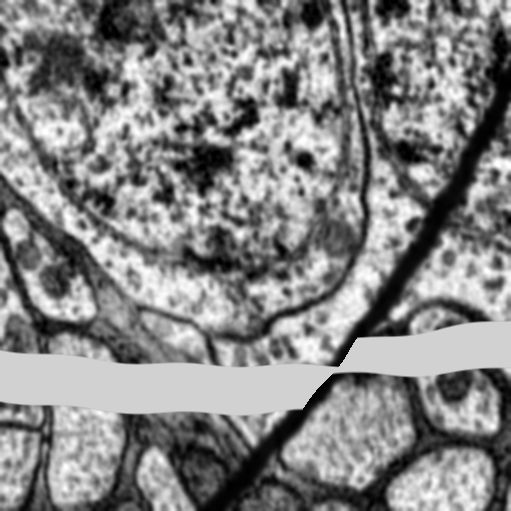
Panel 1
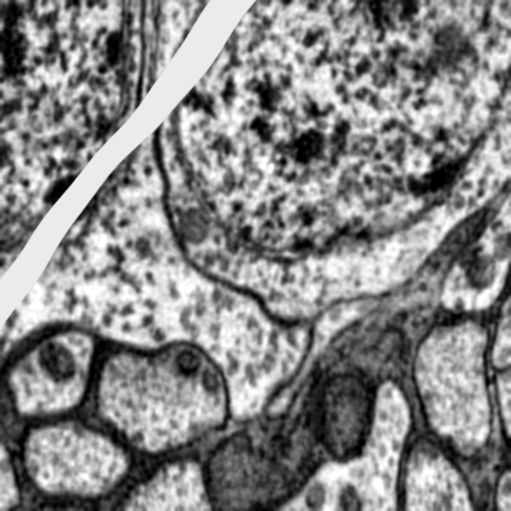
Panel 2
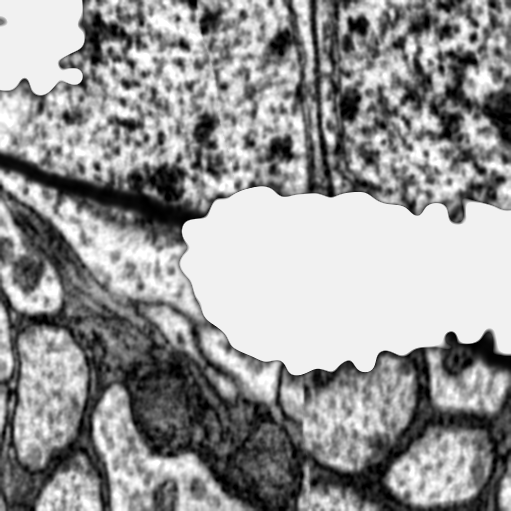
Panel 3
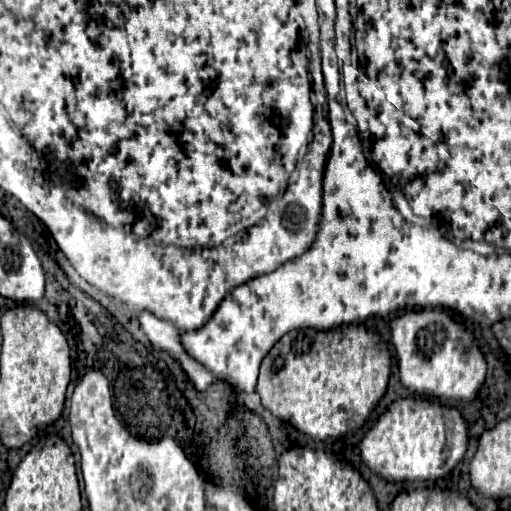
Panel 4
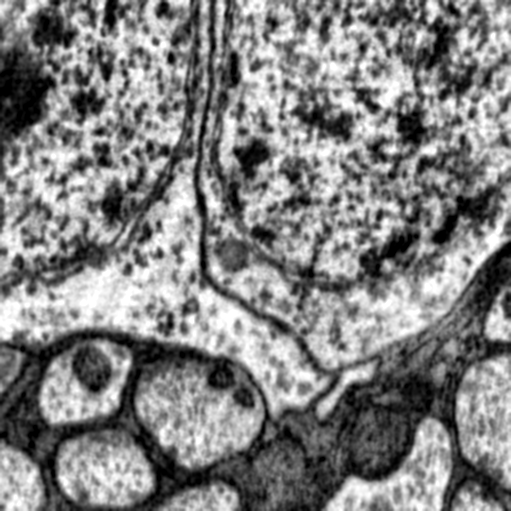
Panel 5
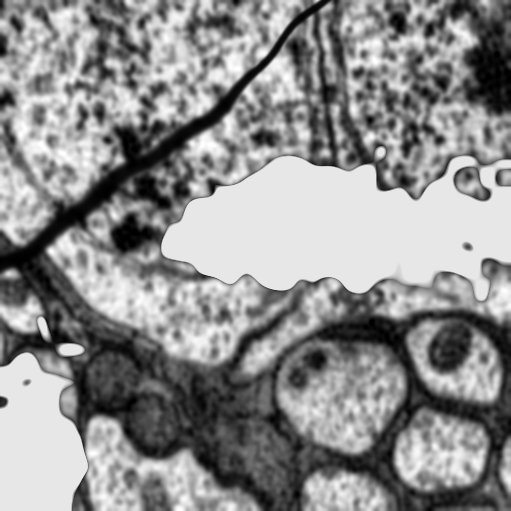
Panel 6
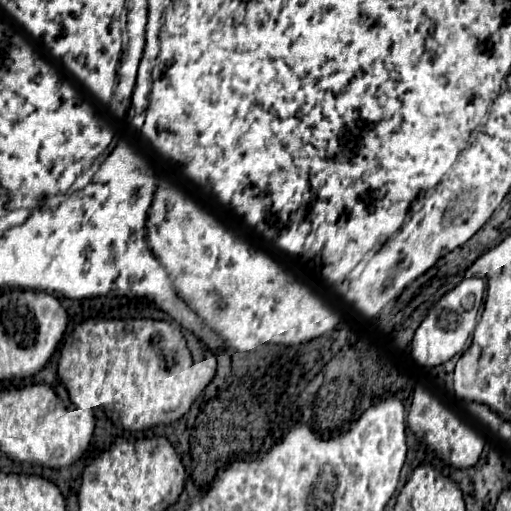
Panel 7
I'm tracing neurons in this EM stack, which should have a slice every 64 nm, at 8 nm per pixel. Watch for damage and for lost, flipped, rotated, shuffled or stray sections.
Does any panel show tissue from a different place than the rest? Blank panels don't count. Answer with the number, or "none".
none

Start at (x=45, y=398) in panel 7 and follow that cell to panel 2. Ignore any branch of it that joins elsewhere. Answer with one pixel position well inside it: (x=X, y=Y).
(x=63, y=458)

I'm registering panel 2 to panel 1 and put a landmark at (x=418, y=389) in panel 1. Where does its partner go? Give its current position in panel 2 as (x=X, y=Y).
(x=94, y=370)

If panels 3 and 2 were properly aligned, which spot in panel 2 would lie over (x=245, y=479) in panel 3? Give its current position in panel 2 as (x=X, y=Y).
(x=266, y=486)

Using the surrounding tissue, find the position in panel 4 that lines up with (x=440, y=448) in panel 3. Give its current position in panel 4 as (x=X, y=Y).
(x=411, y=425)

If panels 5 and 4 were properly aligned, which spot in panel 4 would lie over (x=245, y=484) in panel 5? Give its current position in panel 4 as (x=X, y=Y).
(x=276, y=449)

